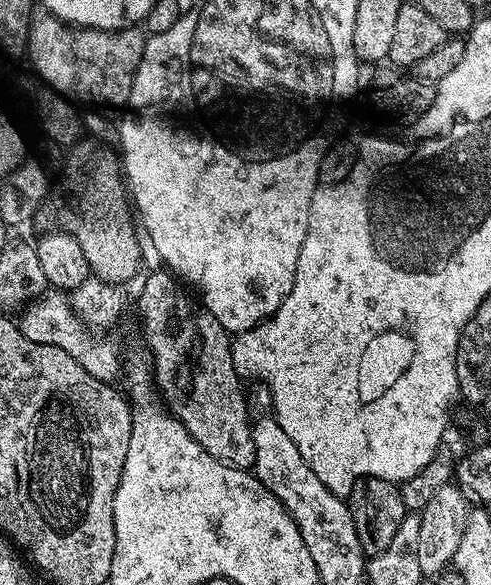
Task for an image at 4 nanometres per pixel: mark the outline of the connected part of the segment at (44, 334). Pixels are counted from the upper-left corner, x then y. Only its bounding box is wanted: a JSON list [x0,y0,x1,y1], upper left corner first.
[18,292,122,383]

